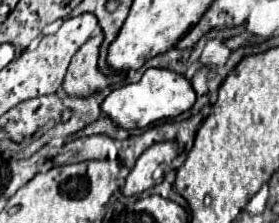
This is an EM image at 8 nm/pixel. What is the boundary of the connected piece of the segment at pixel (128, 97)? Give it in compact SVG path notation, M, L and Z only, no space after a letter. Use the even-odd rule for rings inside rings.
M148 68L140 82L126 84L118 90L112 90L102 102L102 112L110 116L118 126L132 130L132 128L144 128L162 118L174 118L190 110L194 102L196 102L196 92L190 80L184 78L184 74L166 68Z

